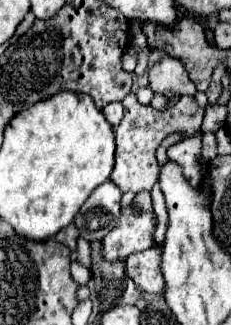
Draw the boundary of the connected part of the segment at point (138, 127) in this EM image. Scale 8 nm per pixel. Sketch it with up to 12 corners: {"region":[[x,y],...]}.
{"region":[[183,95],[171,109],[123,99],[113,127],[111,181],[151,191],[157,147],[175,131],[191,137],[205,109]]}

